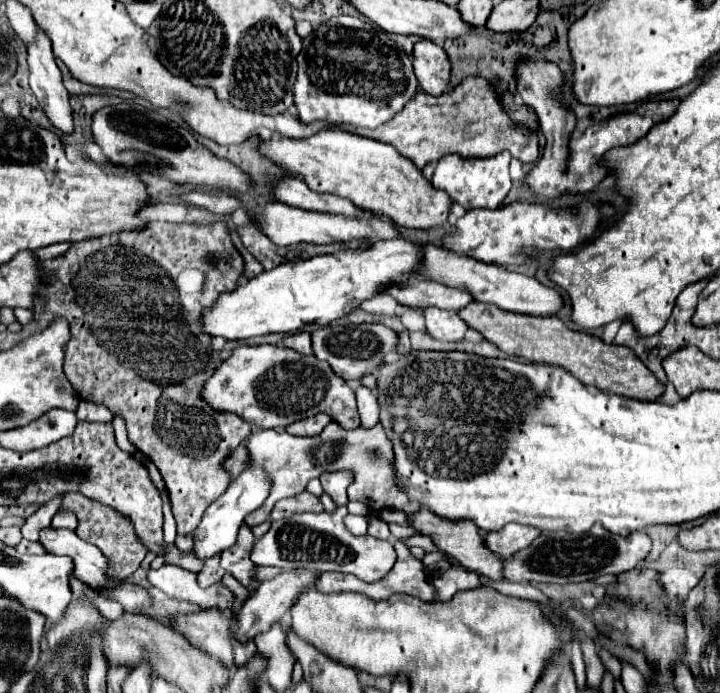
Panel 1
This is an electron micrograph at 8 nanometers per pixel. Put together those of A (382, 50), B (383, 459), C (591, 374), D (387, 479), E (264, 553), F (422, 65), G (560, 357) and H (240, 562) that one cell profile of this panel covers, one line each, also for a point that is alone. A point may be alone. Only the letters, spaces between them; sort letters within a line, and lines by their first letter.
A
B D
C G
E
F
H

